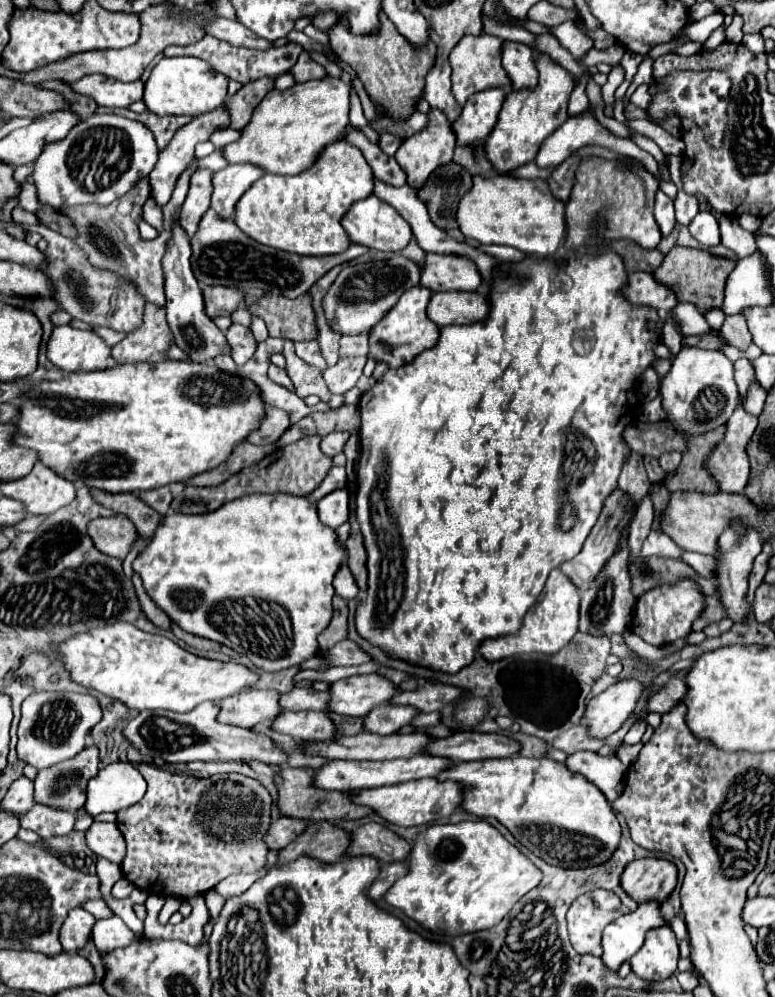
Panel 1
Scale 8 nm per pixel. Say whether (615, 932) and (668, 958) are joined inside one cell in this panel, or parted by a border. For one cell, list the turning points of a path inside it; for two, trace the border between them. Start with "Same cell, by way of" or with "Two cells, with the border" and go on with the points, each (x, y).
Two cells, with the border (629, 961), (642, 948), (646, 933), (666, 924)

